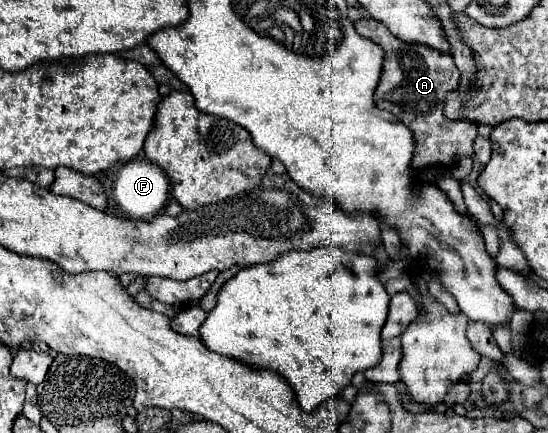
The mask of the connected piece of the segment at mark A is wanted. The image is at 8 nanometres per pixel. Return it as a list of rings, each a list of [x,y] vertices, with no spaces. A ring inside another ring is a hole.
[[[359,20],[357,32],[385,50],[385,64],[381,82],[375,92],[375,102],[379,108],[389,110],[405,126],[413,130],[415,136],[415,156],[413,170],[428,166],[456,164],[461,158],[473,156],[473,140],[477,130],[469,122],[449,120],[443,114],[443,104],[447,94],[455,92],[459,86],[459,70],[451,54],[437,52],[421,44],[407,44],[395,38],[381,22],[377,20]]]

